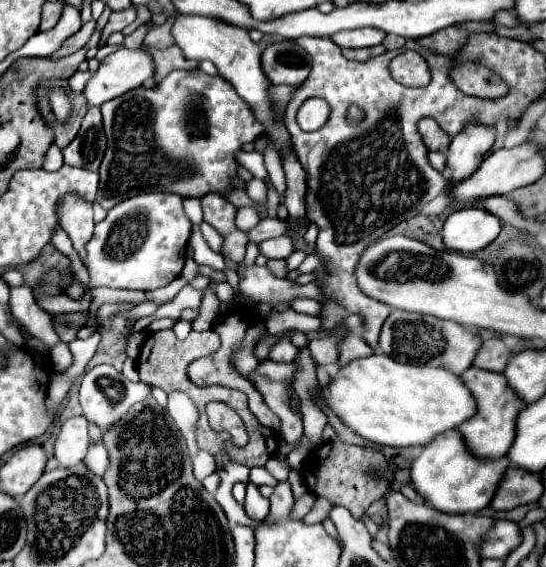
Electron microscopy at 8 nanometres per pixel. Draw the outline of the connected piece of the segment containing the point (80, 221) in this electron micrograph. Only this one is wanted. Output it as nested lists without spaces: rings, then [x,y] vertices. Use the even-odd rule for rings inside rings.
[[[67,194],[59,204],[61,228],[69,234],[75,252],[81,262],[85,262],[85,246],[93,238],[93,208],[89,202],[81,200],[77,194]]]

